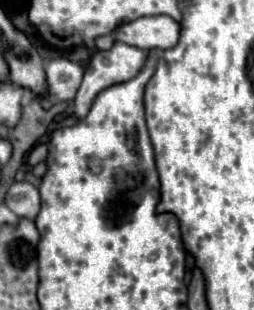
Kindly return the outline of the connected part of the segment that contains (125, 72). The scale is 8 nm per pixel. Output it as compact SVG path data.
M116 42L110 50L98 50L90 56L90 64L84 70L82 84L72 100L72 116L84 118L98 92L112 84L134 78L144 66L146 52L124 42Z

